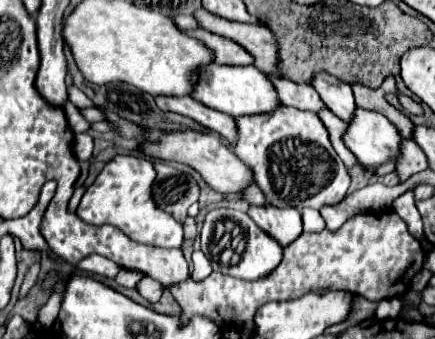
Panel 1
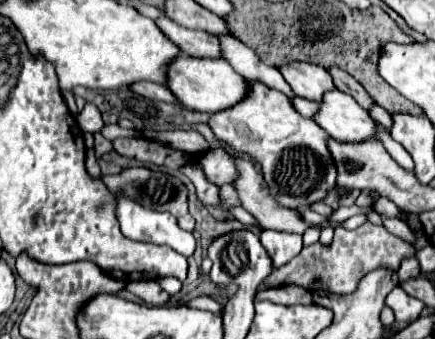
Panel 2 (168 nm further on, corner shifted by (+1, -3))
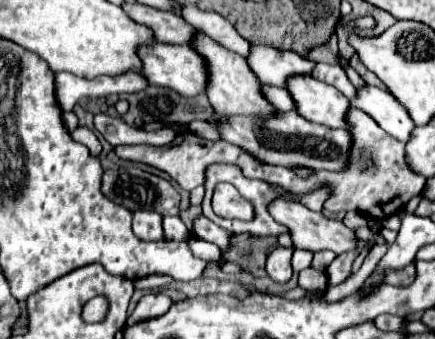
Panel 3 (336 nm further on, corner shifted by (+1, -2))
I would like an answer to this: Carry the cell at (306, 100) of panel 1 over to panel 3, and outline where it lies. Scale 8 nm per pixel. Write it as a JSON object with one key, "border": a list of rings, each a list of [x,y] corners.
{"border":[[[185,3],[183,5],[183,19],[187,23],[191,23],[195,29],[205,31],[209,37],[213,37],[223,47],[227,47],[231,51],[237,51],[243,57],[249,55],[249,43],[221,15],[217,15],[213,11],[207,13],[207,11],[199,9],[195,3]]]}

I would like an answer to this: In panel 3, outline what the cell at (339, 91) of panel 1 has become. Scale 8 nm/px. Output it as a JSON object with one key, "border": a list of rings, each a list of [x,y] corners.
{"border":[[[251,45],[247,65],[261,83],[277,87],[285,87],[285,81],[291,75],[309,75],[315,67],[313,61],[303,59],[301,55],[267,45]]]}

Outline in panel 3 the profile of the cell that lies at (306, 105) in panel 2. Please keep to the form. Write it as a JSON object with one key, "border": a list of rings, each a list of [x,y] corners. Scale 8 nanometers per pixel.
{"border":[[[261,85],[261,93],[263,97],[279,111],[293,111],[295,109],[295,103],[293,99],[287,95],[287,89],[279,89],[279,87],[267,87],[267,85]]]}

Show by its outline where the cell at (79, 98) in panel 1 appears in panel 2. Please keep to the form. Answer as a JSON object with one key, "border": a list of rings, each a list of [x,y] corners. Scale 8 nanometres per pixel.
{"border":[[[87,102],[85,108],[81,110],[81,114],[77,116],[77,122],[79,122],[79,128],[83,132],[99,132],[101,126],[103,126],[103,120],[101,120],[101,112],[95,108],[95,104]]]}

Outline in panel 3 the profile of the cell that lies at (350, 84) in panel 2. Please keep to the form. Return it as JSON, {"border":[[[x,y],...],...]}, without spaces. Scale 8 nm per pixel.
{"border":[[[331,35],[331,39],[329,39],[327,43],[311,49],[311,51],[307,53],[307,57],[309,57],[311,61],[315,61],[315,63],[323,61],[323,63],[333,63],[333,65],[337,65],[337,53],[339,53],[339,51],[337,51],[337,35]]]}

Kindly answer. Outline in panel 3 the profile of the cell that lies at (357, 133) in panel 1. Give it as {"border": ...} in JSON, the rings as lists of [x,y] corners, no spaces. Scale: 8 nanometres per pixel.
{"border":[[[293,75],[287,79],[287,91],[301,117],[333,129],[347,129],[345,113],[349,103],[347,97],[333,85],[327,85],[311,75]]]}

